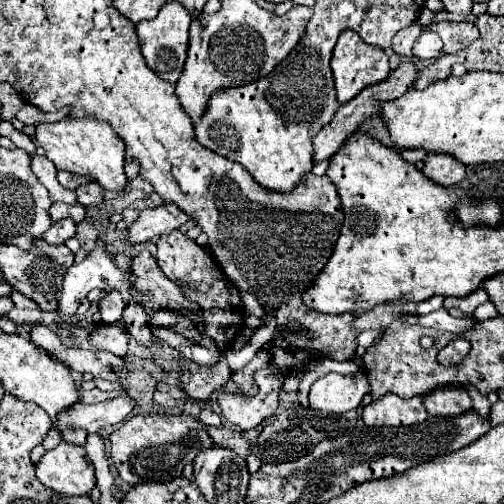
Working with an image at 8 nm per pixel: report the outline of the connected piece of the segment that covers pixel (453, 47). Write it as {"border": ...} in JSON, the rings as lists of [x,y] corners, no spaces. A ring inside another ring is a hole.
{"border":[[[440,21],[428,27],[428,31],[434,31],[440,35],[440,39],[444,41],[444,53],[458,53],[460,49],[466,49],[480,33],[478,27],[474,23],[462,21]]]}

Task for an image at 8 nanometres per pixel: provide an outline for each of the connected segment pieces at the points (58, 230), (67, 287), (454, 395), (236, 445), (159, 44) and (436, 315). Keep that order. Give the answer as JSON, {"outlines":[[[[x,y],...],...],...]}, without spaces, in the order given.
{"outlines":[[[[70,219],[56,221],[52,225],[52,229],[48,229],[44,233],[44,241],[50,243],[50,245],[62,245],[62,243],[66,243],[72,237],[76,237],[76,223],[70,221]]],[[[96,245],[82,261],[74,263],[72,269],[68,269],[68,273],[64,277],[60,299],[58,299],[56,323],[68,321],[92,289],[118,287],[120,291],[124,291],[124,289],[128,289],[130,283],[132,283],[132,275],[122,273],[112,263],[106,249]]],[[[448,389],[448,393],[432,393],[432,397],[422,397],[430,415],[438,417],[458,417],[472,409],[472,399],[464,389]]],[[[222,425],[222,427],[208,427],[210,431],[210,437],[212,441],[218,445],[218,447],[224,447],[224,449],[232,449],[234,453],[238,453],[242,459],[246,459],[250,453],[252,453],[252,445],[250,441],[246,441],[242,437],[242,431],[238,429],[232,429],[230,425]]],[[[168,1],[160,9],[156,19],[142,21],[136,27],[136,35],[140,39],[140,49],[142,49],[142,55],[148,63],[148,67],[156,75],[160,75],[164,81],[176,83],[184,71],[184,61],[186,61],[186,51],[188,51],[189,45],[189,27],[190,15],[188,15],[188,11],[182,9],[182,5],[176,1]]],[[[438,309],[430,315],[420,315],[418,317],[418,325],[422,327],[434,327],[434,329],[440,329],[440,331],[448,331],[448,333],[464,333],[468,329],[472,329],[478,321],[474,317],[462,317],[462,319],[456,319],[452,317],[446,309]]]]}

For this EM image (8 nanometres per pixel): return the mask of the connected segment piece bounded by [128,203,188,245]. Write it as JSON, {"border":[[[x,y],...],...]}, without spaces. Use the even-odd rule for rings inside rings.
{"border":[[[162,205],[154,209],[144,209],[140,217],[134,221],[134,225],[128,229],[128,241],[132,245],[146,243],[152,237],[172,233],[180,225],[188,221],[188,215],[182,209],[176,209],[176,205]]]}

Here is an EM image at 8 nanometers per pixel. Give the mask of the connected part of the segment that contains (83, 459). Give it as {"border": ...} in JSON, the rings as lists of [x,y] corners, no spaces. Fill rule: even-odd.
{"border":[[[60,443],[56,449],[46,451],[40,463],[36,465],[36,477],[50,487],[52,491],[60,495],[88,495],[96,487],[96,477],[94,477],[94,465],[88,461],[84,447],[72,445],[72,443]]]}

